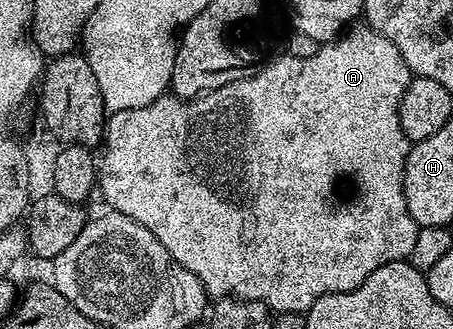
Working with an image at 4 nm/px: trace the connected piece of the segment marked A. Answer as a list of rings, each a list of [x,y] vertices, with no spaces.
[[[356,25],[345,30],[340,38],[321,45],[314,57],[299,59],[281,54],[281,59],[265,62],[255,75],[235,79],[199,99],[185,101],[165,93],[150,101],[150,105],[142,105],[142,109],[111,112],[106,119],[102,144],[104,156],[101,154],[98,159],[99,194],[104,194],[111,210],[150,229],[150,233],[162,241],[170,257],[202,281],[209,296],[253,299],[265,303],[276,313],[306,313],[318,297],[358,289],[374,269],[407,260],[412,254],[418,228],[406,207],[404,166],[410,141],[402,129],[400,102],[413,78],[412,70],[402,61],[402,53],[398,53],[394,41],[386,41],[382,33],[370,26]]]

